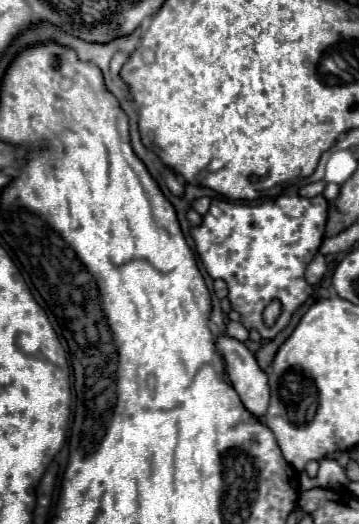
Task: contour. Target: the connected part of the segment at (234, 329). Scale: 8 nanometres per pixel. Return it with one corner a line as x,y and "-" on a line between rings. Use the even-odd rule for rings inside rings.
227,322
227,334
241,342
245,342
249,338
249,330
241,322

